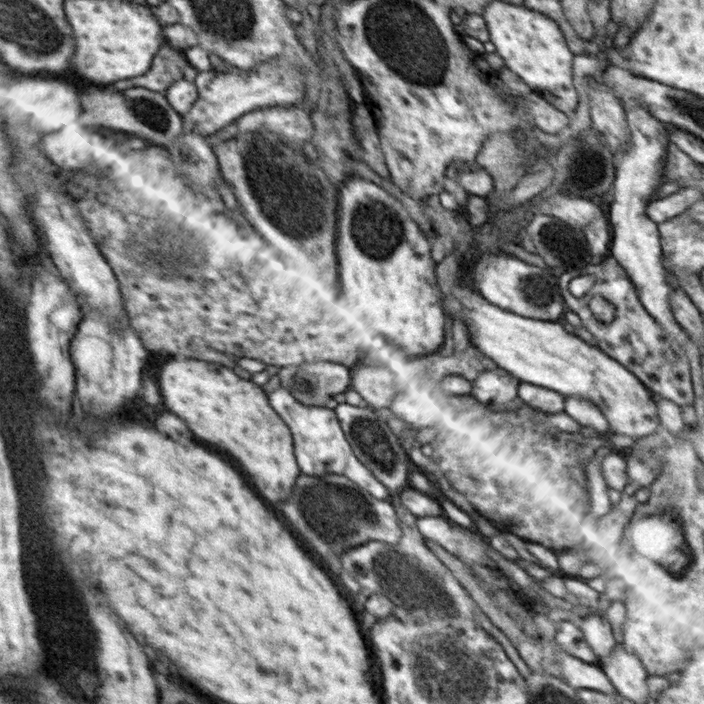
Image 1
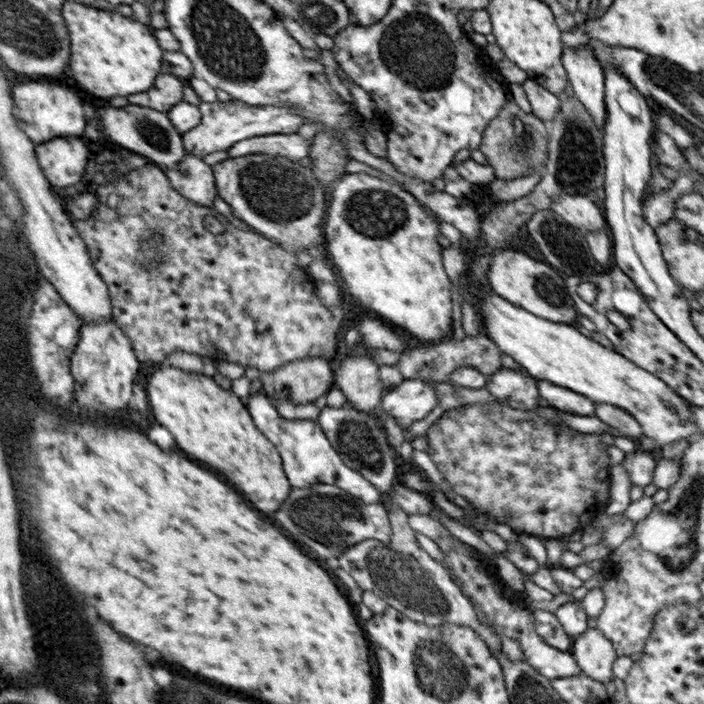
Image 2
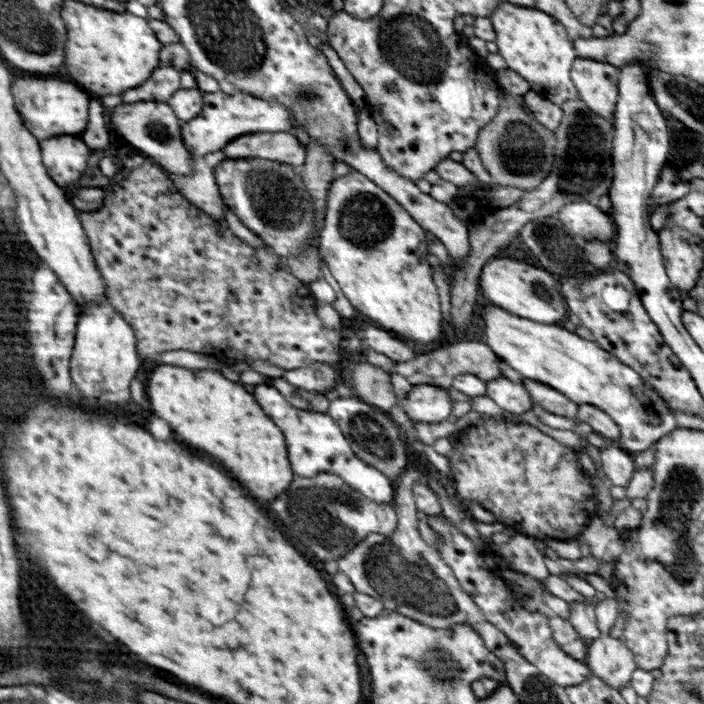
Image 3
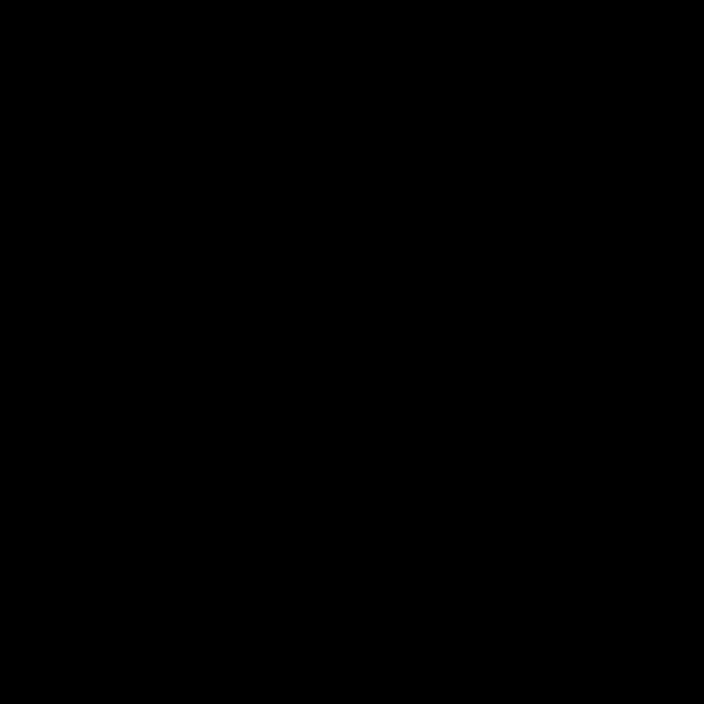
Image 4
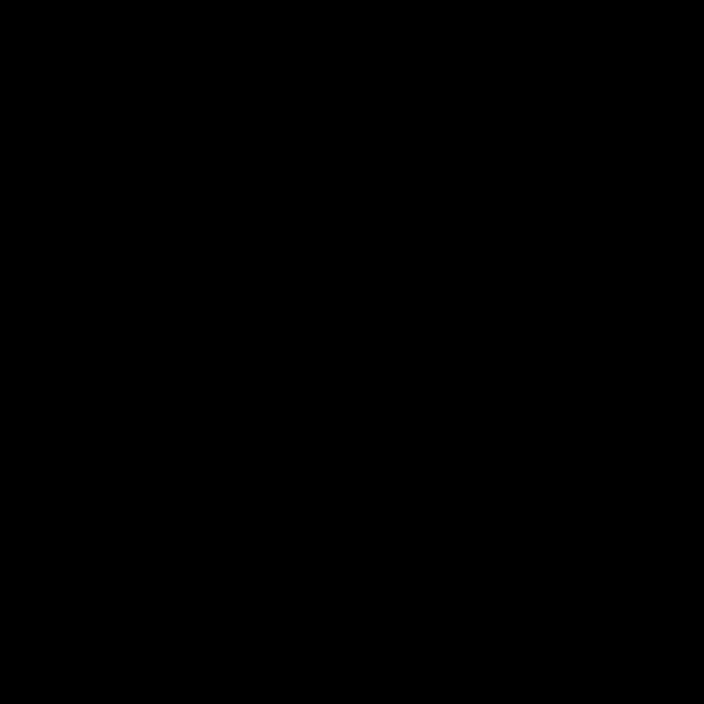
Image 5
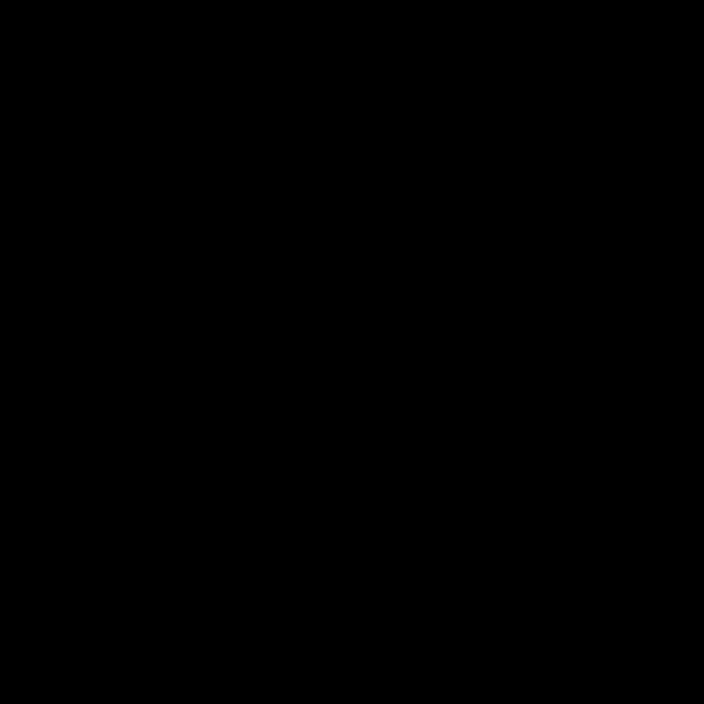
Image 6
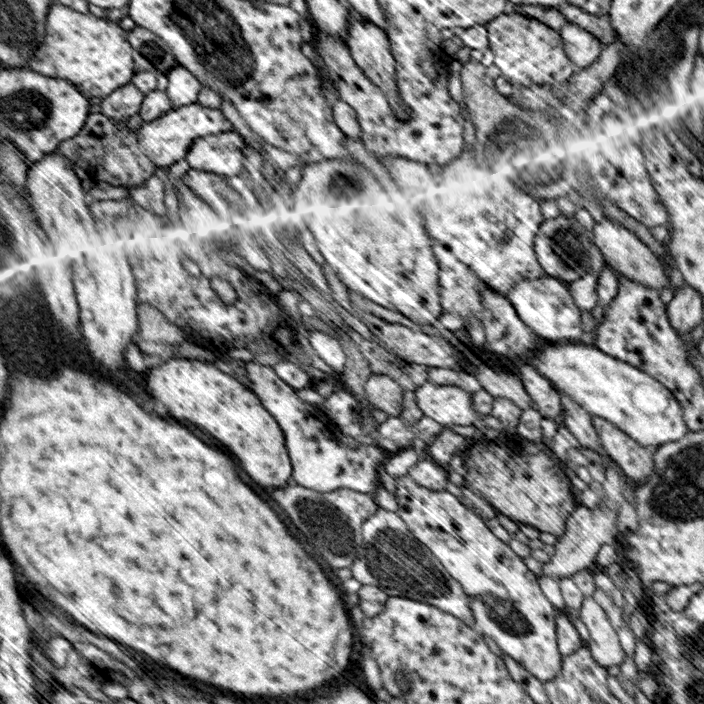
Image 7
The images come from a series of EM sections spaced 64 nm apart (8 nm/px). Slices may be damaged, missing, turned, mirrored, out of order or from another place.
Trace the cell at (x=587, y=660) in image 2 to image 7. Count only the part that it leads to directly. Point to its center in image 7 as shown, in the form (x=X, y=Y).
(x=604, y=643)

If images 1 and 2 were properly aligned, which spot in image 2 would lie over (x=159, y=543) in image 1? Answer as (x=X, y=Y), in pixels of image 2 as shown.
(x=158, y=549)

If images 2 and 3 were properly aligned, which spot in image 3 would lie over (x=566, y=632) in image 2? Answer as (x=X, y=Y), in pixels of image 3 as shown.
(x=582, y=641)

